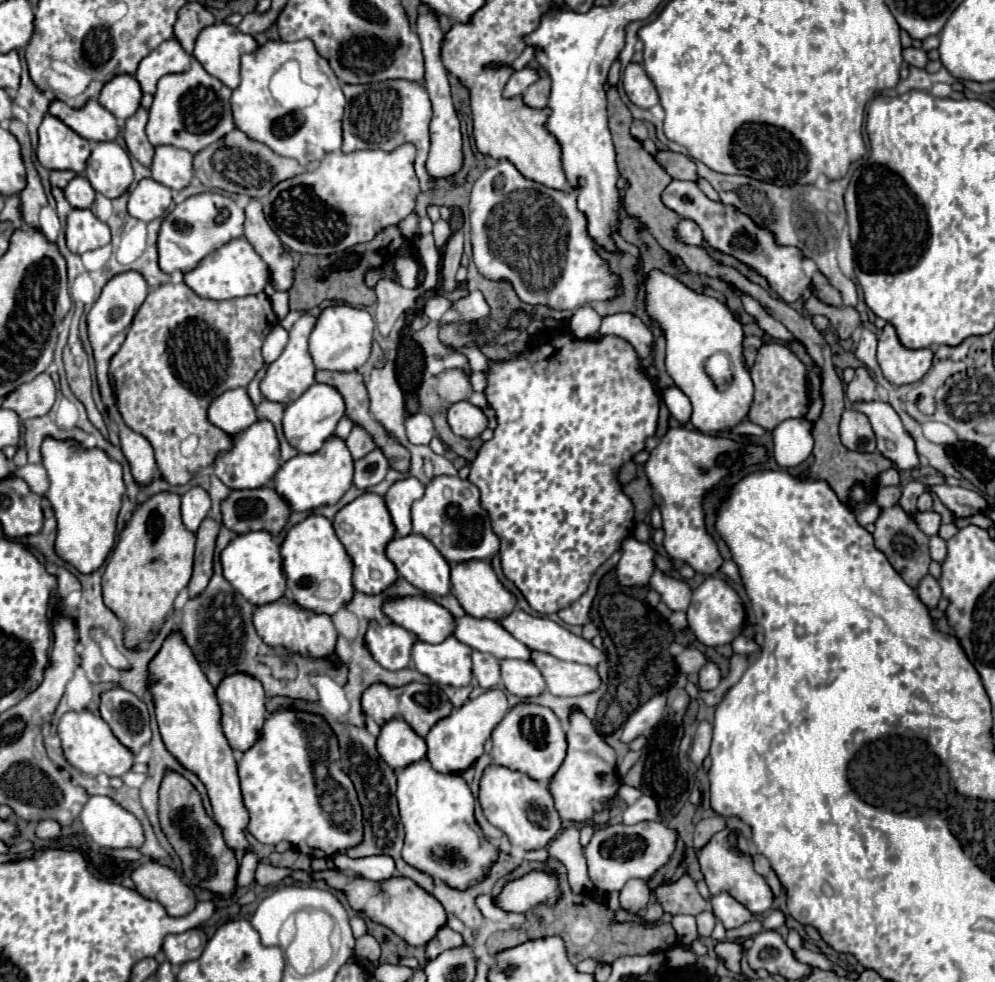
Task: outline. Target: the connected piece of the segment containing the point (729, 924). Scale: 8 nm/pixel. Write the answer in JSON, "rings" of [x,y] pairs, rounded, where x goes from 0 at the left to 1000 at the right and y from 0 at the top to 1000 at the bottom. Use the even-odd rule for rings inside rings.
{"rings":[[[723,909],[715,913],[715,926],[717,926],[717,932],[729,942],[729,946],[745,944],[747,940],[757,936],[755,928],[741,915],[737,915],[733,909]]]}

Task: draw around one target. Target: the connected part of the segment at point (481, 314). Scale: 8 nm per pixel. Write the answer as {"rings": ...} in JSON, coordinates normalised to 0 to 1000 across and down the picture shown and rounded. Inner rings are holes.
{"rings":[[[473,296],[471,302],[457,307],[457,313],[449,317],[443,323],[443,329],[453,329],[453,327],[491,327],[491,311],[487,302],[481,296]]]}

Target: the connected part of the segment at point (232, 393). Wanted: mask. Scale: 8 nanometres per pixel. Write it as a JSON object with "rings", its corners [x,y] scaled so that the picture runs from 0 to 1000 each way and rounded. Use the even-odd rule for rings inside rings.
{"rings":[[[244,394],[230,396],[216,404],[210,412],[208,425],[214,433],[218,433],[230,443],[240,441],[258,429],[256,412],[252,410],[248,396]]]}

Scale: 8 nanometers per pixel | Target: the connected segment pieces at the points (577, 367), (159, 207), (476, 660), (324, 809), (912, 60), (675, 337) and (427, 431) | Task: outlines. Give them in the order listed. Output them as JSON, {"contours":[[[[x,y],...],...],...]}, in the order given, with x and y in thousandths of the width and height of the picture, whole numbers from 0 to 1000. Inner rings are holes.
{"contours":[[[[544,337],[536,343],[536,349],[532,355],[524,357],[512,368],[493,366],[491,378],[487,380],[489,394],[487,404],[491,412],[497,416],[499,435],[495,439],[495,447],[487,449],[479,461],[479,465],[473,469],[473,482],[471,490],[481,496],[483,500],[483,516],[491,522],[493,537],[497,545],[504,551],[502,557],[502,569],[506,577],[506,586],[516,592],[516,596],[526,604],[526,608],[532,612],[534,620],[538,620],[544,626],[562,624],[564,620],[574,618],[592,598],[596,586],[600,579],[624,557],[624,553],[636,545],[636,512],[626,502],[626,494],[622,490],[622,478],[634,469],[642,459],[648,457],[648,449],[660,441],[662,431],[662,406],[658,402],[658,394],[648,380],[648,374],[644,372],[644,366],[638,357],[638,353],[628,347],[622,341],[606,341],[604,345],[580,345],[572,337]]],[[[142,182],[138,190],[130,197],[130,219],[140,223],[140,225],[154,225],[162,219],[172,209],[172,192],[154,184],[154,182]]],[[[475,663],[475,689],[479,691],[481,700],[495,702],[502,698],[502,673],[491,665]]],[[[276,722],[268,732],[266,732],[266,738],[256,755],[256,759],[252,759],[248,765],[244,765],[242,773],[240,773],[240,793],[242,793],[242,810],[244,810],[244,820],[250,828],[250,840],[248,840],[248,846],[262,858],[268,858],[268,860],[278,860],[280,856],[290,856],[294,863],[298,863],[298,867],[303,869],[309,869],[311,873],[333,873],[341,867],[347,867],[355,860],[359,860],[363,854],[365,854],[365,834],[363,834],[363,822],[361,822],[361,816],[359,816],[359,808],[357,808],[357,801],[353,797],[353,793],[341,783],[339,779],[339,773],[341,773],[341,755],[339,755],[339,748],[337,744],[333,742],[333,738],[327,734],[325,728],[317,728],[317,726],[309,726],[309,724],[298,724],[298,722]]],[[[916,48],[916,50],[908,50],[908,60],[910,60],[910,63],[914,64],[914,66],[926,70],[928,70],[933,63],[932,54],[926,52],[926,50],[920,50],[920,48]]],[[[664,274],[652,276],[652,280],[648,280],[648,284],[646,284],[646,290],[648,290],[648,317],[654,325],[654,329],[666,337],[668,347],[670,347],[670,380],[674,382],[678,392],[692,404],[692,408],[696,412],[696,421],[694,421],[696,435],[705,441],[713,441],[713,439],[727,439],[727,437],[735,437],[735,435],[743,433],[745,427],[753,421],[753,414],[757,408],[757,388],[747,370],[747,353],[745,353],[747,331],[737,325],[737,319],[731,311],[723,309],[721,304],[717,304],[709,298],[701,298],[701,296],[692,294],[690,290],[686,290],[678,282],[666,278]],[[721,357],[727,357],[735,364],[735,378],[737,378],[735,390],[725,398],[721,396],[719,388],[709,378],[709,368]]],[[[427,421],[411,423],[411,425],[407,427],[407,435],[409,435],[409,445],[411,445],[411,449],[417,451],[417,453],[431,453],[433,447],[439,443],[433,425],[429,425]]]]}

